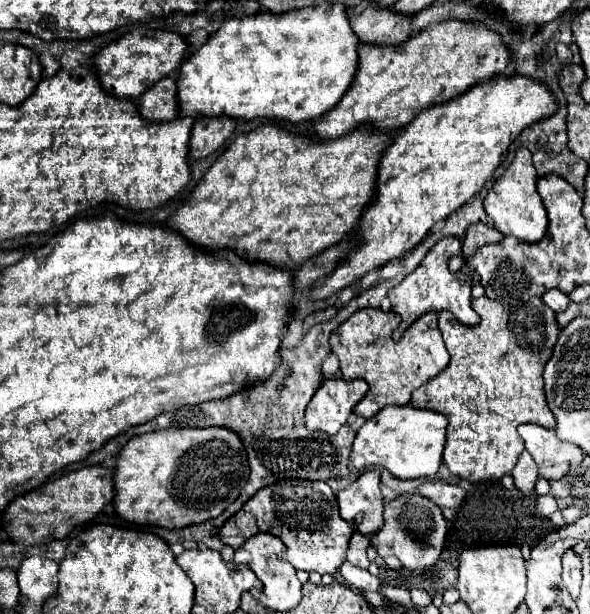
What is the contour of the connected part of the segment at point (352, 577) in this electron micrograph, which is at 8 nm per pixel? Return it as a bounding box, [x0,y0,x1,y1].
[339,562,379,592]

